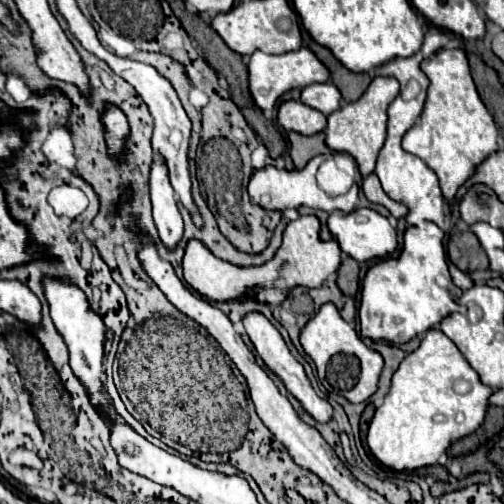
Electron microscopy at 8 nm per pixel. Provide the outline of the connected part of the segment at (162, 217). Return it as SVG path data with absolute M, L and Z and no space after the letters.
M158 155L154 157L154 165L150 171L150 197L160 241L168 251L172 251L182 239L182 217L176 205L174 189L170 187L166 175L166 167L162 167L162 159L158 159Z

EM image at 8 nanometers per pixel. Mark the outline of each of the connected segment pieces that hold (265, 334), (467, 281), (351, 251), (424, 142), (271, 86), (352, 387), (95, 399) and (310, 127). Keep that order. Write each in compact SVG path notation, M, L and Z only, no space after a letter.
M252 313L252 315L244 317L244 327L246 327L246 333L248 333L252 345L256 345L258 355L260 355L262 361L266 363L266 367L284 381L286 389L300 401L300 405L304 407L304 411L306 411L310 417L314 417L318 423L328 423L328 421L332 419L332 407L330 407L330 403L328 403L326 399L320 399L320 397L316 395L316 391L312 389L312 385L310 385L310 381L308 381L308 377L306 377L306 373L304 373L304 367L292 357L292 353L290 353L290 349L286 347L286 343L284 343L284 339L282 339L282 335L278 333L278 329L276 329L264 315L260 315L260 313Z
M452 263L448 265L450 267L450 275L452 275L452 281L454 281L454 285L458 287L458 289L462 289L462 291L466 291L466 289L470 289L474 283L472 283L472 279L466 275L466 273L462 273L460 269L456 269Z
M356 209L346 215L330 215L328 229L332 237L338 241L340 249L350 257L354 257L358 263L364 263L370 259L384 259L392 255L398 247L398 237L390 221L372 209Z
M440 49L436 55L424 59L420 67L430 79L428 99L420 123L404 135L402 147L418 155L438 175L442 195L450 201L458 187L474 173L474 167L498 149L498 129L474 87L464 49Z
M300 47L296 51L288 51L282 55L268 55L264 51L254 51L250 55L248 69L250 69L252 99L264 113L270 113L274 109L274 103L282 93L286 93L294 87L302 89L310 83L326 83L330 79L330 71L326 69L326 65L306 47Z
M334 303L322 305L320 311L306 323L306 327L300 333L300 343L306 355L310 355L312 361L316 363L318 379L330 393L342 395L350 403L362 403L376 391L378 377L384 365L382 355L370 349L360 339L354 327L340 317Z
M44 279L44 295L50 303L50 317L56 325L56 329L60 331L60 335L64 337L68 351L70 351L70 367L74 371L74 375L78 379L82 379L84 387L90 391L90 399L96 407L100 407L104 411L104 415L108 417L108 401L106 401L106 391L102 387L102 381L106 379L104 369L102 369L102 361L104 361L104 353L102 353L102 343L104 343L104 323L98 315L94 315L88 307L86 295L74 287L74 285L64 285L56 279Z
M284 101L278 109L278 123L286 131L296 131L308 137L326 129L326 117L300 101Z

